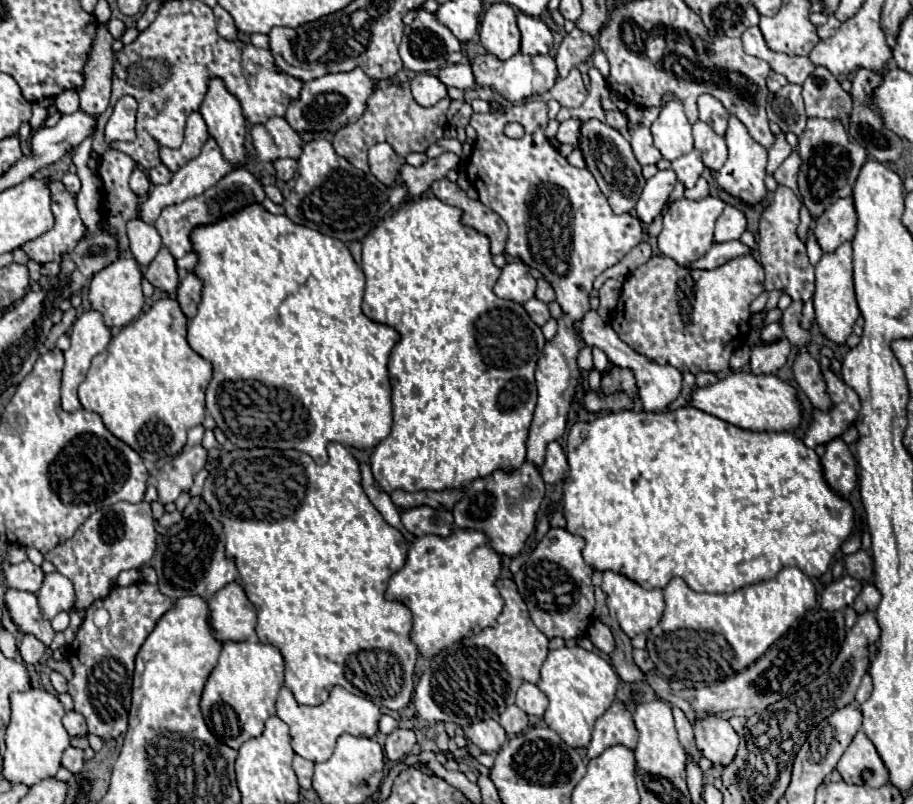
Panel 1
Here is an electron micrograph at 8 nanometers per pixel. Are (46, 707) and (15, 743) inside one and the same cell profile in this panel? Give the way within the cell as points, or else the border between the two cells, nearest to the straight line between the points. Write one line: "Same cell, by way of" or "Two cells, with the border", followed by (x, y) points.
Same cell, by way of (29, 719)

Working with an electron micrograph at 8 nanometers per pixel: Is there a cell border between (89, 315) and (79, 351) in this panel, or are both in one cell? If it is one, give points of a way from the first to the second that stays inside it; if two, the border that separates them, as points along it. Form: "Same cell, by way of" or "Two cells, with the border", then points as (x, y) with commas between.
Same cell, by way of (85, 333)

